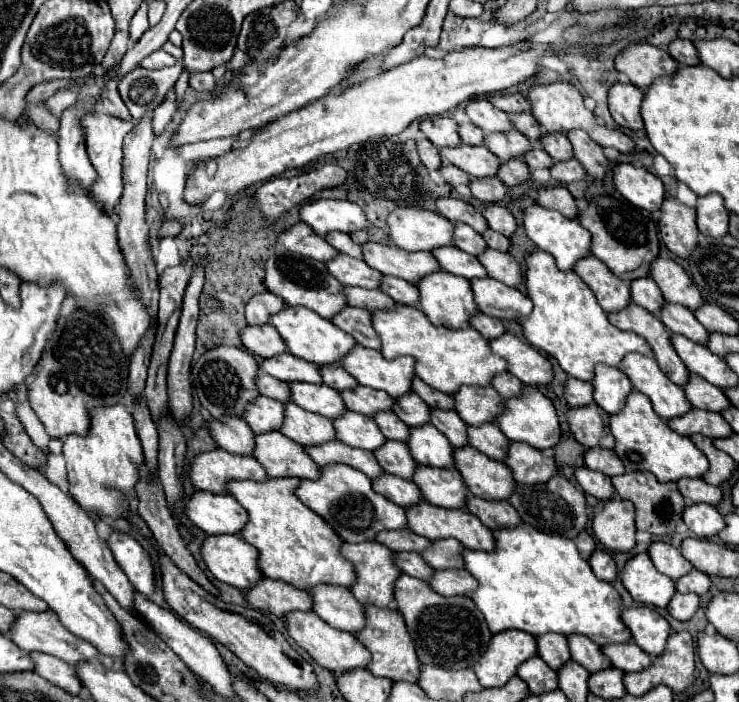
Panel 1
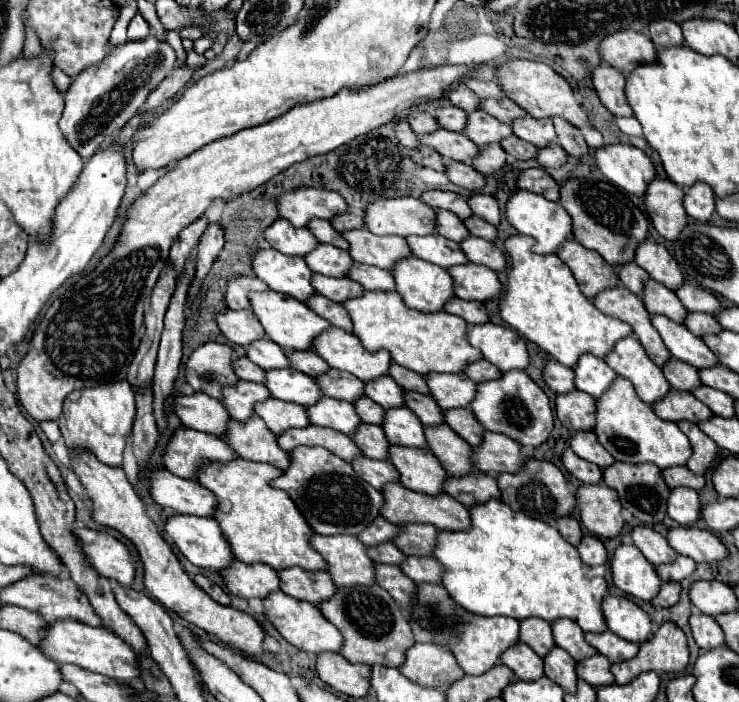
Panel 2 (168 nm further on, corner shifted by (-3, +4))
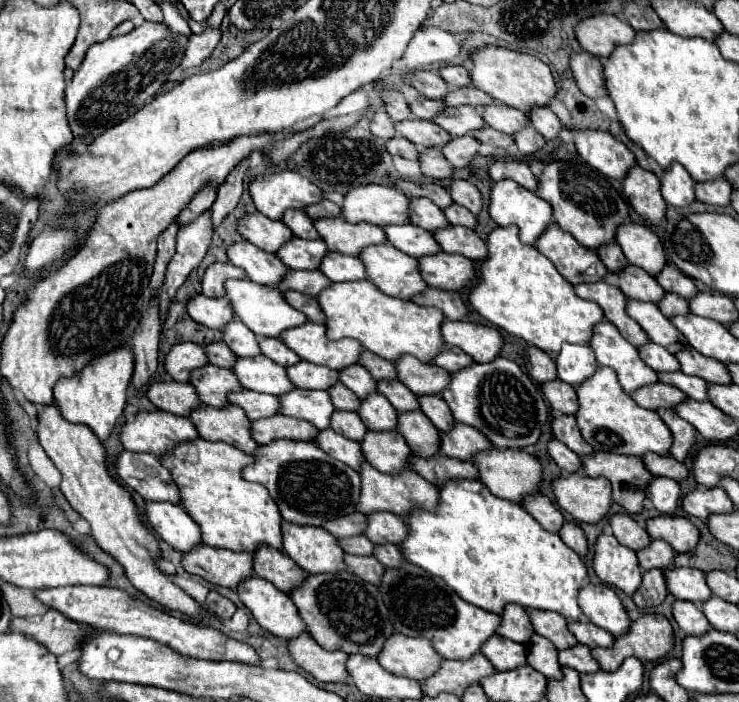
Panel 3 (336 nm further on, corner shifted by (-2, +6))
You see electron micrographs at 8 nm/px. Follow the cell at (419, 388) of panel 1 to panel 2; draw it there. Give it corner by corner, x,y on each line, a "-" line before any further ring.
391,363
389,375
391,375
405,391
417,391
417,393
423,393
423,395
431,395
425,377
419,375
419,373
415,373
415,371
411,371
411,369
405,369
405,367
399,367
397,363

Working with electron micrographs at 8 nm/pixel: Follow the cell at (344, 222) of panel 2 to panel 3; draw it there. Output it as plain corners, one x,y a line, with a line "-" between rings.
318,201
318,205
310,205
308,209
304,209
308,213
310,219
316,219
316,217
340,217
340,207
334,205
332,201

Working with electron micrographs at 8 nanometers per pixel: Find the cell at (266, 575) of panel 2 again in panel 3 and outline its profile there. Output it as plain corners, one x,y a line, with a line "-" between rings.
200,545
192,553
182,553
184,571
222,587
236,587
242,579
254,575
252,555
228,549

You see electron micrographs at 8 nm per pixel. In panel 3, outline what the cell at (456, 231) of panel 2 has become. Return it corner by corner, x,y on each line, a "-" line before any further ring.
420,197
410,199
410,223
426,231
436,231
448,225
442,209
436,207
430,199
420,199

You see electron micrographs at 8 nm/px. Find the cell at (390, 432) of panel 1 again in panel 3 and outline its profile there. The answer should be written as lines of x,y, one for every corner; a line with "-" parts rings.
336,383
328,389
328,395
330,395
330,401
334,403
336,409
342,409
342,411
356,411
360,407
360,399
350,391
346,389
342,383

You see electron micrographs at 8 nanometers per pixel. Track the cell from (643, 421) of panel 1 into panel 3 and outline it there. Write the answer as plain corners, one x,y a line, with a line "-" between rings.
598,367
596,373
582,381
582,385
576,387
578,395
578,413
576,423
586,439
594,447
594,451
610,451
620,455
644,455
648,451
668,455
672,445
672,433
664,425
664,421
658,417
656,411
642,409
630,395
624,393
620,387
616,373
610,371
610,367

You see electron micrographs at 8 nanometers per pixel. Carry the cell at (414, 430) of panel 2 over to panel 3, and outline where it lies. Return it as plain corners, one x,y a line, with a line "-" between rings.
370,393
370,397
364,397
356,413
366,423
366,427
372,431
394,431
396,429
398,411
380,393

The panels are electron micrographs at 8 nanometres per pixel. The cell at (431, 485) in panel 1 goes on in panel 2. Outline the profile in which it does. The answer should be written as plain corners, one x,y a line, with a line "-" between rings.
391,445
389,461
401,473
401,485
405,485
407,489
425,495
443,493
443,477
449,475
443,471
443,467
439,467
439,459
435,459
431,451

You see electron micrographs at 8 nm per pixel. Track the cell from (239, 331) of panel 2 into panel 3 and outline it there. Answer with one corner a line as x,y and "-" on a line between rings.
196,295
196,297
188,299
186,311
196,323
202,323
212,329
222,329
230,319
234,319
234,311
226,297
212,299
212,297

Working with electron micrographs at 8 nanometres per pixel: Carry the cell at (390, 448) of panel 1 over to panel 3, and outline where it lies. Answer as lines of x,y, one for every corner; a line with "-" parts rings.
334,411
334,417
330,417
330,429
352,441
362,441
366,433
366,425
354,411

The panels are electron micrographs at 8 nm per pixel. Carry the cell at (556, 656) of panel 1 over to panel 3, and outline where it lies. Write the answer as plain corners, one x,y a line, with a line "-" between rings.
506,605
506,609
502,611
502,625
498,629
498,635
526,645
530,641
530,633
534,633
534,629
530,625
526,609
522,609
520,605

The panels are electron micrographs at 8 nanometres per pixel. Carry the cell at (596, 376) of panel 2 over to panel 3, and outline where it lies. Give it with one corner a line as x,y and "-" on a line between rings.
562,345
562,351
554,355
554,363
558,369
558,379
570,385
580,385
584,379
592,377
598,363
590,347
586,345

